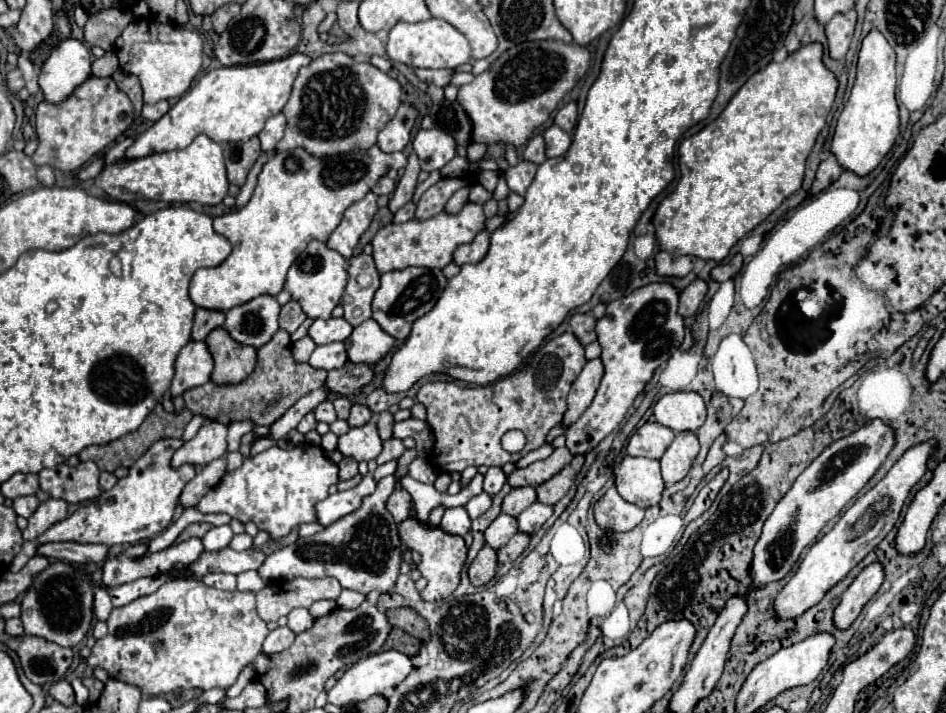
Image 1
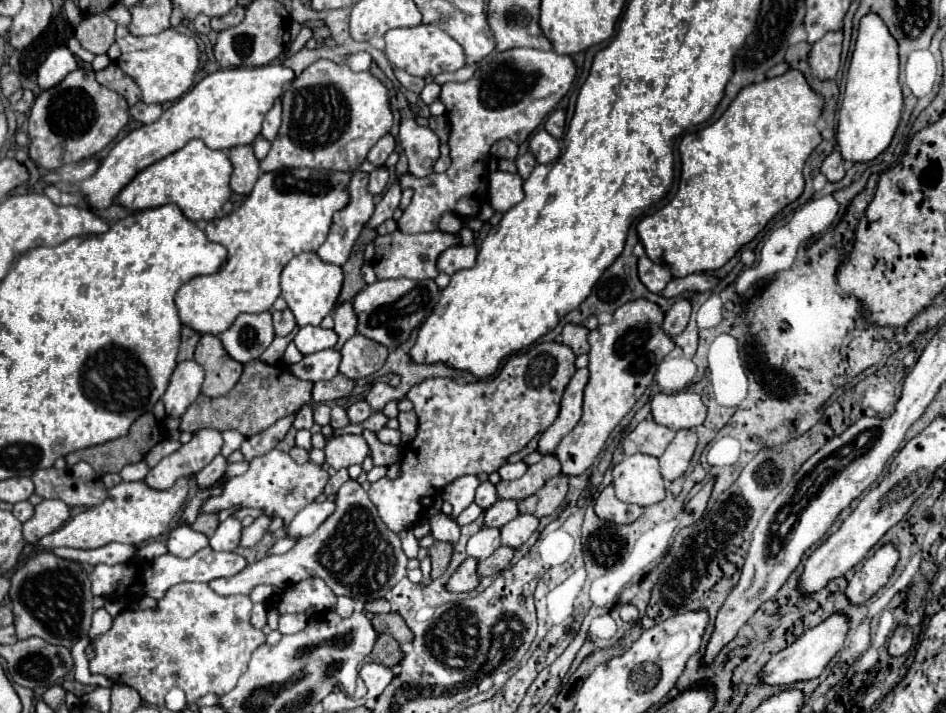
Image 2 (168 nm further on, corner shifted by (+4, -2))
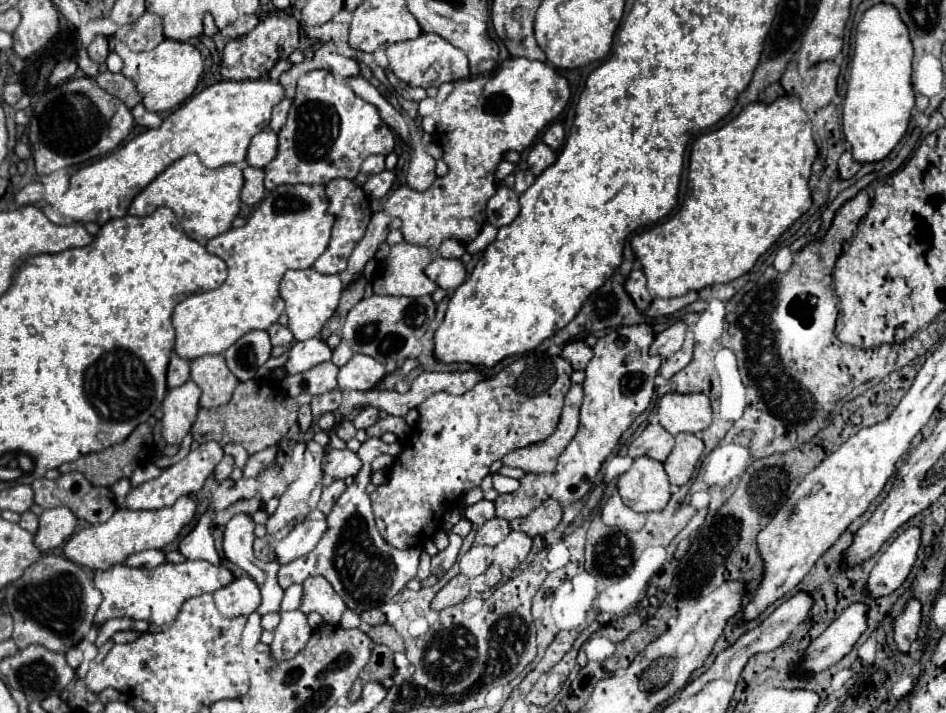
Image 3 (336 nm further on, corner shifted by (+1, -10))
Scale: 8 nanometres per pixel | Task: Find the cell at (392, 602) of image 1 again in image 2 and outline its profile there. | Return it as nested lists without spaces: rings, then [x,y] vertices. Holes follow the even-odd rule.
[[[380,598],[380,600],[368,602],[368,604],[364,606],[364,610],[370,612],[370,614],[386,614],[386,612],[390,612],[390,604],[388,604],[384,598]]]

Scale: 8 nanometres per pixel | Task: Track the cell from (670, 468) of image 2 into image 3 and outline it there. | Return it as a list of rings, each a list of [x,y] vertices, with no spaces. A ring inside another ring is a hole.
[[[677,434],[677,442],[669,458],[665,460],[665,472],[673,486],[683,486],[703,454],[703,440],[697,434]]]

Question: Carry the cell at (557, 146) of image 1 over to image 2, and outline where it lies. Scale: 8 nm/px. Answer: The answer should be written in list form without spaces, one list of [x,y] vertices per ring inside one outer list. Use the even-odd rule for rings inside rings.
[[[540,130],[530,140],[530,152],[534,154],[538,164],[550,164],[560,154],[560,144],[554,136],[550,136],[546,130]]]

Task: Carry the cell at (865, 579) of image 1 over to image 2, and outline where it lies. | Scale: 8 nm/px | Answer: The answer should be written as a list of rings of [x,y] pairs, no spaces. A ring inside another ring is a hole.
[[[884,544],[876,550],[874,556],[870,556],[860,570],[852,576],[846,588],[846,596],[850,602],[860,604],[866,602],[872,594],[876,594],[882,586],[886,586],[888,578],[892,576],[896,564],[898,564],[898,550],[894,544]]]

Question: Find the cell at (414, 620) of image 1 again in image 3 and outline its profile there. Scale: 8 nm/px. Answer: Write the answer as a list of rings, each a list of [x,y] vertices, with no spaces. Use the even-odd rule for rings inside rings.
[[[391,624],[371,626],[369,636],[371,636],[373,642],[377,642],[377,644],[385,644],[385,646],[389,646],[393,652],[405,650],[405,642],[403,642],[403,638],[397,634],[397,630],[395,630]]]

